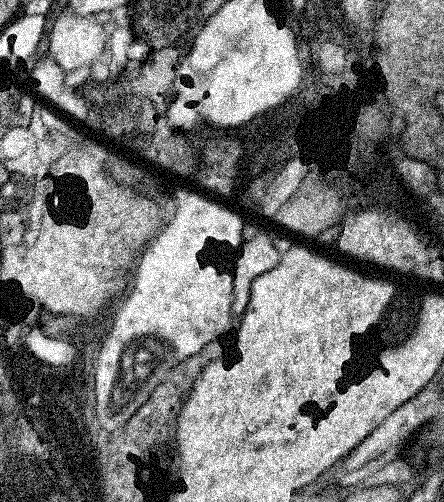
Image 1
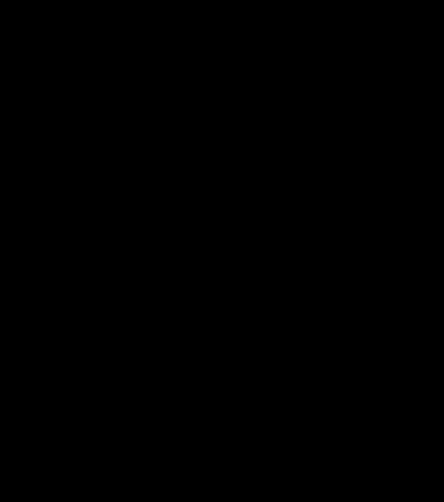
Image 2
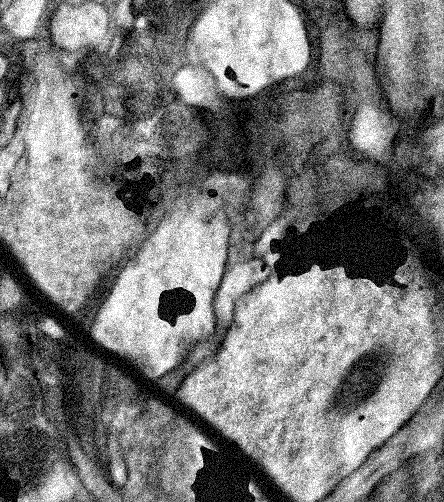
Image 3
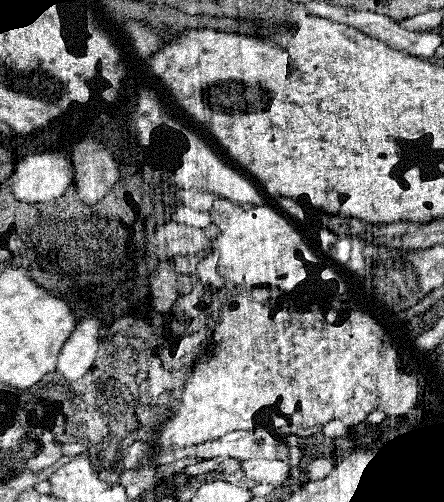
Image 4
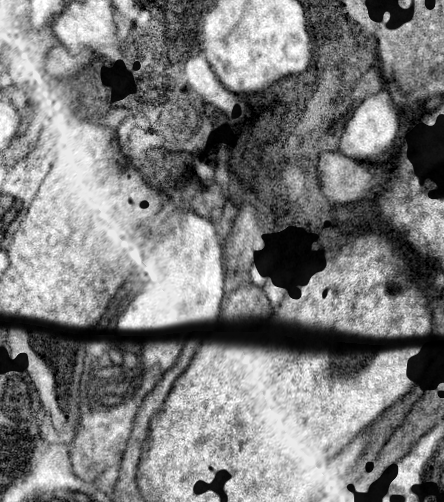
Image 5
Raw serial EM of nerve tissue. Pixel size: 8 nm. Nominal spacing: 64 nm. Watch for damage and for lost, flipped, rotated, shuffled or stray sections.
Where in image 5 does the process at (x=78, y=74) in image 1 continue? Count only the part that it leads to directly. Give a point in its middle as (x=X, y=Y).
(x=60, y=63)

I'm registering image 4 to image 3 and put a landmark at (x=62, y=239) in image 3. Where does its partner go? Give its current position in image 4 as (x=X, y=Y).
(x=291, y=359)

